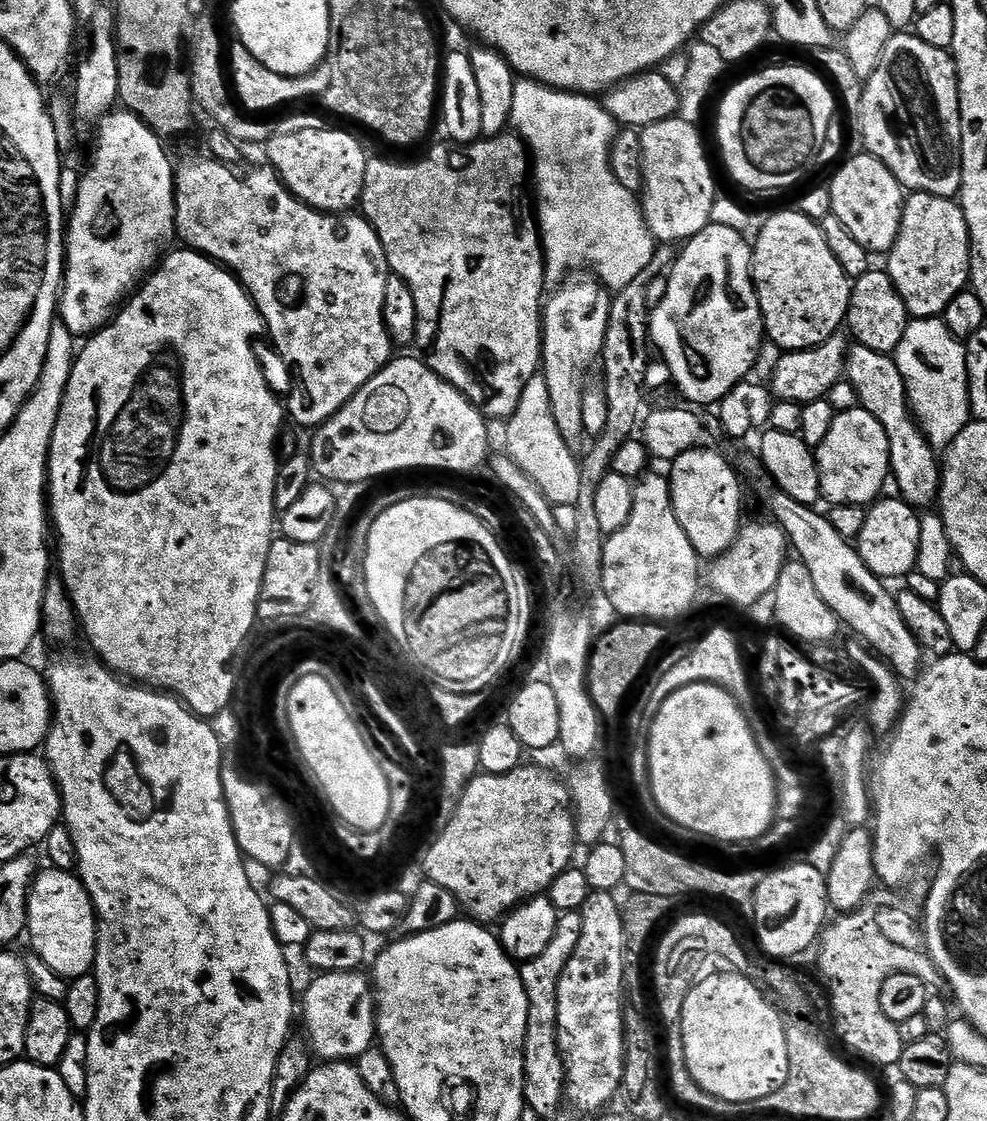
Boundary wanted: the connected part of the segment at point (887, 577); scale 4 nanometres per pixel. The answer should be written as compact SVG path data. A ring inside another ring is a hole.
M880 498L867 509L866 526L858 541L858 551L862 562L874 575L885 582L893 582L901 576L907 577L915 569L918 558L918 534L920 533L920 516L917 509L903 498L884 500Z

